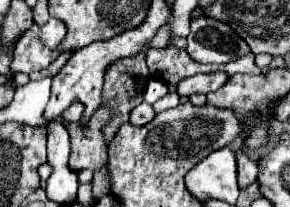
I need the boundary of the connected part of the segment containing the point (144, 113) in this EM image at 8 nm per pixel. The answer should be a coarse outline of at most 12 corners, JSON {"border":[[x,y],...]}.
{"border":[[149,103],[131,111],[133,125],[147,125],[155,117]]}

